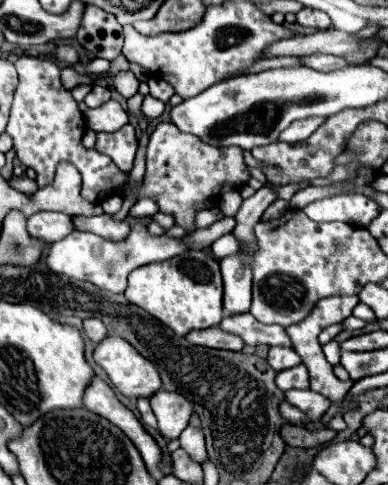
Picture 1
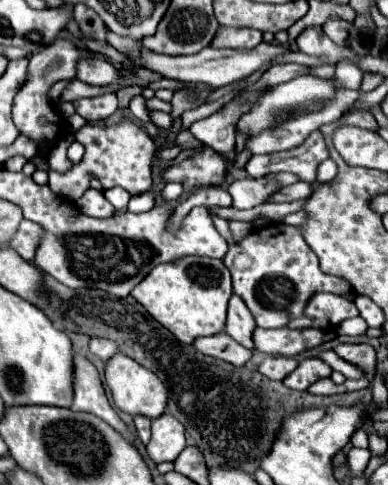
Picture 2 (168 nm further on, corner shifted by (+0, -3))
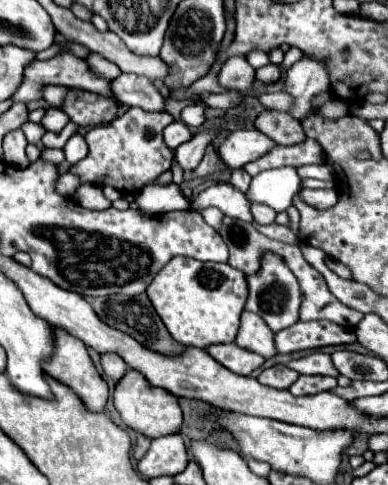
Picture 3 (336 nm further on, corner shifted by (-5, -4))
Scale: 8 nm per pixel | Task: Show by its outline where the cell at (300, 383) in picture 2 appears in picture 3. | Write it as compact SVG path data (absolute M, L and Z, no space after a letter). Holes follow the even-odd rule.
M301 375L291 387L289 391L293 395L315 395L321 391L329 391L337 385L335 377L325 377L325 375Z

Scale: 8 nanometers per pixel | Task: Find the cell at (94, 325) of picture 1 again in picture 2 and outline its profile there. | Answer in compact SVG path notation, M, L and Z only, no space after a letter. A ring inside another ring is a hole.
M90 338L90 352L102 362L108 362L118 352L118 346L108 338Z

